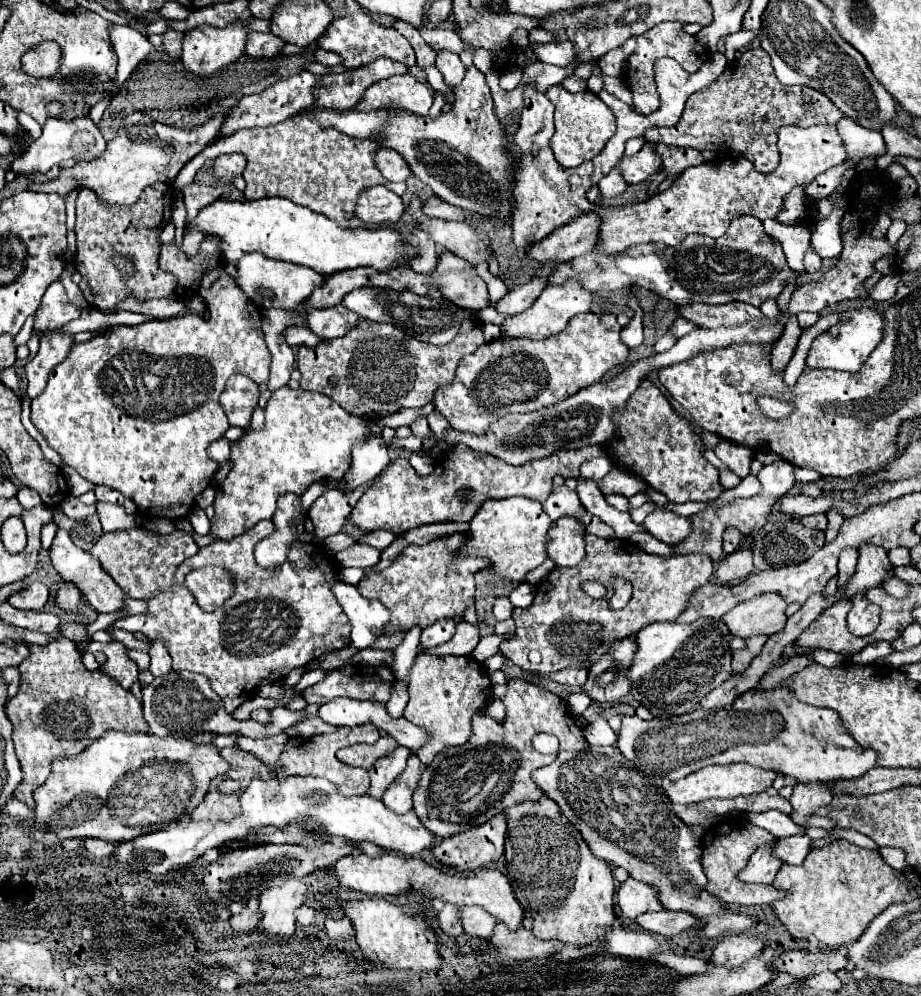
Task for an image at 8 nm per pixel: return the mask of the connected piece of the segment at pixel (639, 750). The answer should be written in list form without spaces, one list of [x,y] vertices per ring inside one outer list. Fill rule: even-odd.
[[[786,687],[758,693],[746,691],[724,709],[702,709],[672,717],[672,721],[624,717],[616,747],[630,761],[640,761],[640,767],[670,779],[682,779],[714,763],[746,761],[776,769],[796,781],[840,781],[862,777],[878,765],[878,751],[858,745],[842,727],[838,713],[798,703]]]

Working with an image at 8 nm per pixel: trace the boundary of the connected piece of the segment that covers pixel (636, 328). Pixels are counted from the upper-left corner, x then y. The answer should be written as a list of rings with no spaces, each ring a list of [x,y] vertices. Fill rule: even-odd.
[[[630,293],[627,305],[634,311],[634,317],[630,319],[630,323],[622,329],[622,341],[634,349],[642,343],[642,319],[644,312],[640,309],[636,298]]]

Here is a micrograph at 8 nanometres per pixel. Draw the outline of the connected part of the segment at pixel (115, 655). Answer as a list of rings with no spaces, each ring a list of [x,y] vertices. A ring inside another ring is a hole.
[[[92,641],[90,643],[90,653],[102,651],[106,653],[108,661],[100,665],[100,671],[106,673],[108,677],[116,679],[124,689],[130,689],[130,685],[138,679],[138,665],[128,657],[128,649],[120,641],[110,641],[110,643],[100,643]]]

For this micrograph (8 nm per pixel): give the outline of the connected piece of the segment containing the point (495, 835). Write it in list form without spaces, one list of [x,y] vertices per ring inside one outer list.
[[[494,815],[490,821],[454,837],[442,839],[434,847],[434,855],[440,863],[458,869],[476,869],[490,865],[504,855],[506,817]]]

